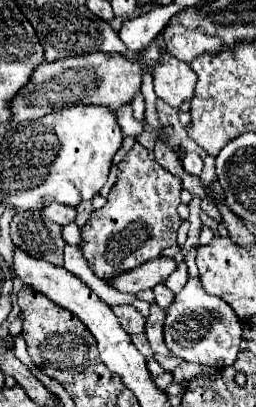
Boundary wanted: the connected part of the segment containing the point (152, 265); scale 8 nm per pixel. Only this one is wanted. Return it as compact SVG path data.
M154 258L142 266L136 266L134 270L126 270L118 276L112 276L106 280L112 288L124 294L138 294L140 290L154 288L156 284L166 282L166 278L176 270L174 258Z

